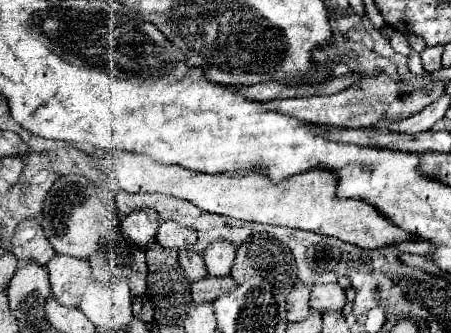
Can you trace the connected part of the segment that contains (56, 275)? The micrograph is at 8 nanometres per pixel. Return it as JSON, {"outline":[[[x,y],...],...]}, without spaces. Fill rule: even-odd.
{"outline":[[[56,255],[46,265],[52,285],[52,297],[64,307],[80,307],[80,297],[90,283],[92,269],[88,261]]]}

